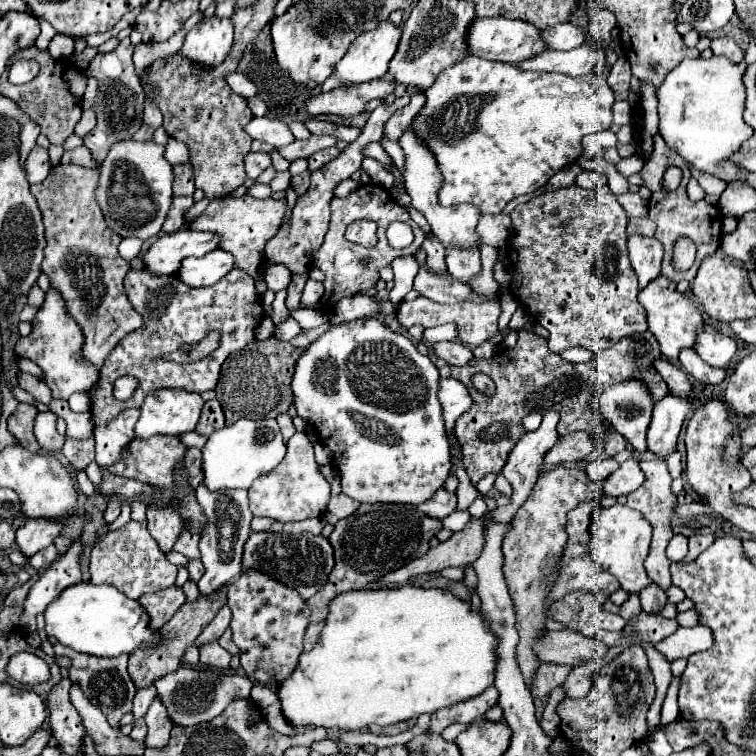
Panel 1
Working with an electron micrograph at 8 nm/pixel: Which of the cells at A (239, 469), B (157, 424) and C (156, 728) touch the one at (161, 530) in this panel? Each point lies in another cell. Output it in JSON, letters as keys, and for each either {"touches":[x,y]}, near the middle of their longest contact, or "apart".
{"A":"apart","B":"apart","C":"apart"}

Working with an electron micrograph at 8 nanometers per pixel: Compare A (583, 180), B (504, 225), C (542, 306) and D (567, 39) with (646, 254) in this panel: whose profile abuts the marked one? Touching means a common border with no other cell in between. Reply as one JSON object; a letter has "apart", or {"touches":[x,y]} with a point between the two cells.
{"A":"apart","B":"apart","C":{"touches":[631,263]},"D":"apart"}

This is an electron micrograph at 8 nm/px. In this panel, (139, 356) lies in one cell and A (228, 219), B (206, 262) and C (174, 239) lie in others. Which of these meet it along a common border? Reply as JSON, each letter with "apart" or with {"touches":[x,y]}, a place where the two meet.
{"A":{"touches":[245,272]},"B":{"touches":[202,287]},"C":{"touches":[157,274]}}

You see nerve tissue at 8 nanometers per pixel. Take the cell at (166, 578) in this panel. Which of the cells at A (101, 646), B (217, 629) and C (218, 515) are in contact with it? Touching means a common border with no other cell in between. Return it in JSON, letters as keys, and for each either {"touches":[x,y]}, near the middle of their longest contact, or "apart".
{"A":{"touches":[115,588]},"B":"apart","C":"apart"}

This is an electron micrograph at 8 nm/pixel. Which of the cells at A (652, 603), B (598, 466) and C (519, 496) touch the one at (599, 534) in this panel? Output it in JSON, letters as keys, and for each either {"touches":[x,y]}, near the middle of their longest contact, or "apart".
{"A":{"touches":[645,587]},"B":"apart","C":"apart"}

